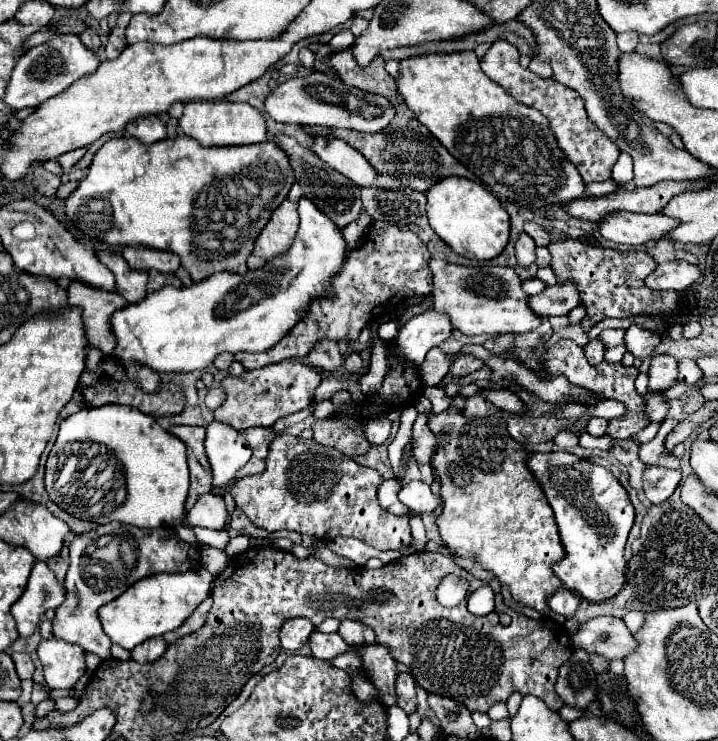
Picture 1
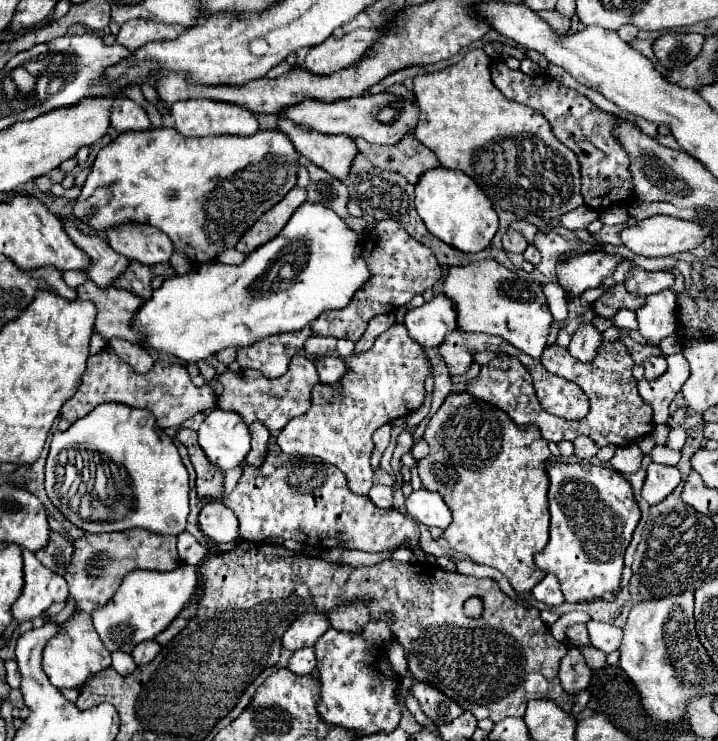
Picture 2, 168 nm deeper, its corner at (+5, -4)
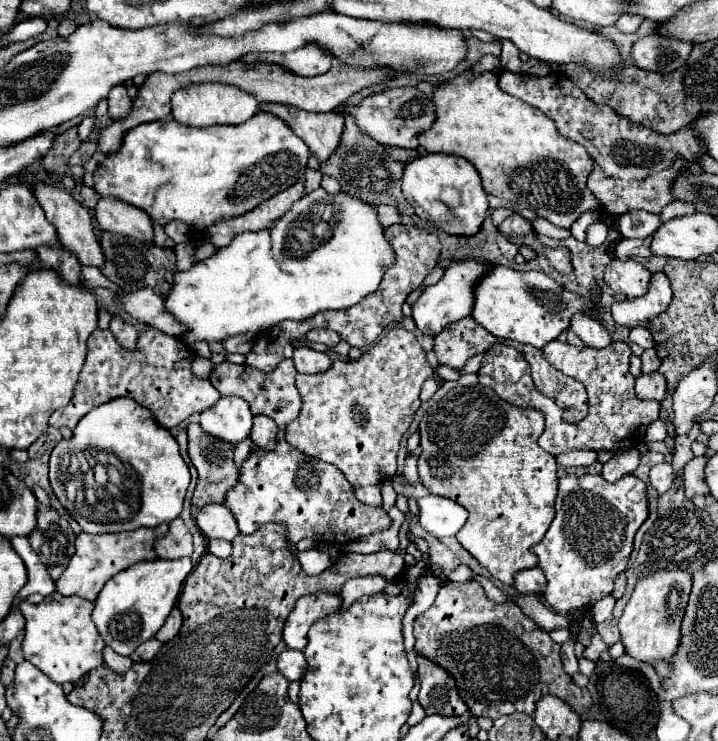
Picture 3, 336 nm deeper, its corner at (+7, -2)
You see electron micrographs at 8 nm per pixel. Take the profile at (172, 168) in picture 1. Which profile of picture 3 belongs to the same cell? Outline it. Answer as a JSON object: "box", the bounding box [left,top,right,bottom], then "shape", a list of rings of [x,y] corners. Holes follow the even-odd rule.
{"box":[95,111,307,231],"shape":[[[259,111],[253,119],[241,125],[219,125],[209,129],[193,129],[169,117],[165,121],[151,121],[131,129],[125,135],[121,149],[113,157],[107,155],[103,165],[95,171],[95,191],[101,197],[117,197],[129,205],[137,205],[159,225],[179,219],[197,231],[205,231],[217,219],[243,215],[291,187],[307,169],[307,157],[307,145],[279,117],[265,111]]]}

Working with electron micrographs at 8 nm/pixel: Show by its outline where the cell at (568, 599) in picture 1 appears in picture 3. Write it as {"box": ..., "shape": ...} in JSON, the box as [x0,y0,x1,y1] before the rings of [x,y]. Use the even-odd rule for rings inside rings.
{"box":[513,567,545,595],"shape":[[[531,567],[531,569],[523,569],[515,575],[515,583],[513,589],[517,589],[517,593],[537,593],[541,595],[545,589],[545,575],[541,569]]]}

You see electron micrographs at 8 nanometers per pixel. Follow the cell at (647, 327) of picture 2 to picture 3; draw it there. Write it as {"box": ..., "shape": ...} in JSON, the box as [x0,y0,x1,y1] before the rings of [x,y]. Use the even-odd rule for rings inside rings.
{"box":[613,271,671,327],"shape":[[[663,271],[651,275],[651,283],[645,295],[623,299],[613,303],[613,319],[625,327],[643,327],[647,319],[663,313],[671,303],[671,285]]]}

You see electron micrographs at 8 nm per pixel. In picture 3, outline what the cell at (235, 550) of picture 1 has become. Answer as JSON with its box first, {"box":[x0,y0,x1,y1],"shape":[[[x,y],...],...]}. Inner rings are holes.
{"box":[195,505,239,541],"shape":[[[205,505],[199,509],[195,521],[207,539],[233,541],[239,535],[233,513],[225,505]]]}

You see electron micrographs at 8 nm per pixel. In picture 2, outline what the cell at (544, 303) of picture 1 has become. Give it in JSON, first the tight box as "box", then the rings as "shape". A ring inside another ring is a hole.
{"box":[557,251,621,299],"shape":[[[603,251],[573,255],[567,261],[557,263],[557,283],[567,299],[575,299],[585,289],[599,287],[601,281],[615,271],[619,261],[621,255],[607,255]]]}

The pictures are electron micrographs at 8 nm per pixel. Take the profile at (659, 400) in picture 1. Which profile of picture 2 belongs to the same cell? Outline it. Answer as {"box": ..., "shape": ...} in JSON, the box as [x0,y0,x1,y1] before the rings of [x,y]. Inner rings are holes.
{"box":[637,353,689,425],"shape":[[[677,353],[669,355],[669,369],[653,379],[653,381],[639,381],[637,384],[638,392],[644,403],[651,405],[653,409],[653,423],[655,425],[667,425],[669,419],[669,405],[675,399],[675,395],[681,391],[683,383],[687,381],[689,367],[687,359]]]}

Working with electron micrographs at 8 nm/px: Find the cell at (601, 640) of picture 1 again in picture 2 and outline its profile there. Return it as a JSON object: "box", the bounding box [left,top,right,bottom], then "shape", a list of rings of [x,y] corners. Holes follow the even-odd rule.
{"box":[567,623,589,647],"shape":[[[577,623],[567,629],[567,641],[577,647],[589,647],[589,633],[585,623]]]}

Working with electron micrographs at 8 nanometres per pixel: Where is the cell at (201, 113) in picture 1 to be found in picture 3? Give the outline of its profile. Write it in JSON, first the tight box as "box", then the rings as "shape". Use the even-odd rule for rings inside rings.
{"box":[171,83,259,127],"shape":[[[217,83],[185,85],[185,89],[179,89],[177,93],[173,93],[171,105],[173,105],[173,117],[179,123],[185,123],[191,127],[241,125],[259,111],[255,97],[249,97],[249,93],[245,93],[243,89],[237,89],[235,85],[217,85]]]}

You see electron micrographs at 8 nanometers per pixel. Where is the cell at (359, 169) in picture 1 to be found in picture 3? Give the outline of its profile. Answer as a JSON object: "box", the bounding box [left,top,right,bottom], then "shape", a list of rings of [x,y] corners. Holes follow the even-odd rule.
{"box":[259,103,343,163],"shape":[[[273,103],[259,105],[259,109],[283,119],[293,129],[293,133],[307,143],[309,151],[319,159],[319,163],[327,161],[339,145],[343,131],[343,115],[337,111],[307,113],[297,107]]]}

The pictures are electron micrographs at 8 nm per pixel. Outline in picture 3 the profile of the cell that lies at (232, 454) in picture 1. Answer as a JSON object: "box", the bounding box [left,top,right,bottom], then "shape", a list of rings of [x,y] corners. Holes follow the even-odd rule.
{"box":[201,397,251,443],"shape":[[[221,397],[217,405],[201,413],[201,427],[227,443],[241,443],[251,433],[249,403],[241,397]]]}

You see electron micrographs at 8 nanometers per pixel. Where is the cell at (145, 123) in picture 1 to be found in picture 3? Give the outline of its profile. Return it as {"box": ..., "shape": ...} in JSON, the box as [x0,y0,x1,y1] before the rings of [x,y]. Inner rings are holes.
{"box":[107,85,131,119],"shape":[[[125,85],[113,87],[109,91],[109,97],[107,99],[109,99],[107,113],[109,113],[111,119],[123,119],[123,117],[129,115],[129,111],[131,111],[131,97],[127,95]]]}

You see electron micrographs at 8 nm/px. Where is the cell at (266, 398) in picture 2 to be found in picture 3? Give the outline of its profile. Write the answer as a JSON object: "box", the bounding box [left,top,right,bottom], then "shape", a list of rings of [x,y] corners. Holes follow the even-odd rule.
{"box":[211,359,301,429],"shape":[[[283,359],[281,365],[273,369],[273,373],[261,373],[249,365],[233,365],[229,361],[223,361],[211,371],[211,383],[213,387],[217,387],[217,391],[223,397],[229,397],[229,395],[243,397],[245,401],[249,401],[253,415],[267,415],[283,429],[299,415],[299,409],[301,409],[301,397],[295,387],[295,375],[297,371],[291,359]]]}

